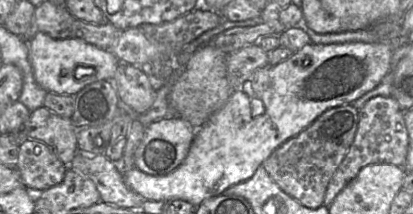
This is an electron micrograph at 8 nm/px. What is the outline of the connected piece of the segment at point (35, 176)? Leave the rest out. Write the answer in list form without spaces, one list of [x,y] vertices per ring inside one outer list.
[[[27,139],[19,146],[17,170],[28,191],[41,193],[59,183],[69,166],[46,143]]]

